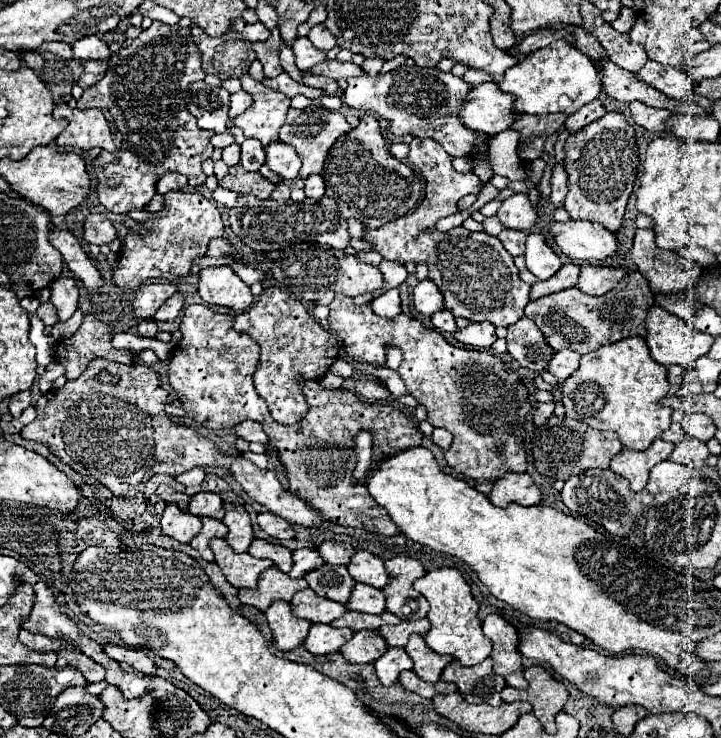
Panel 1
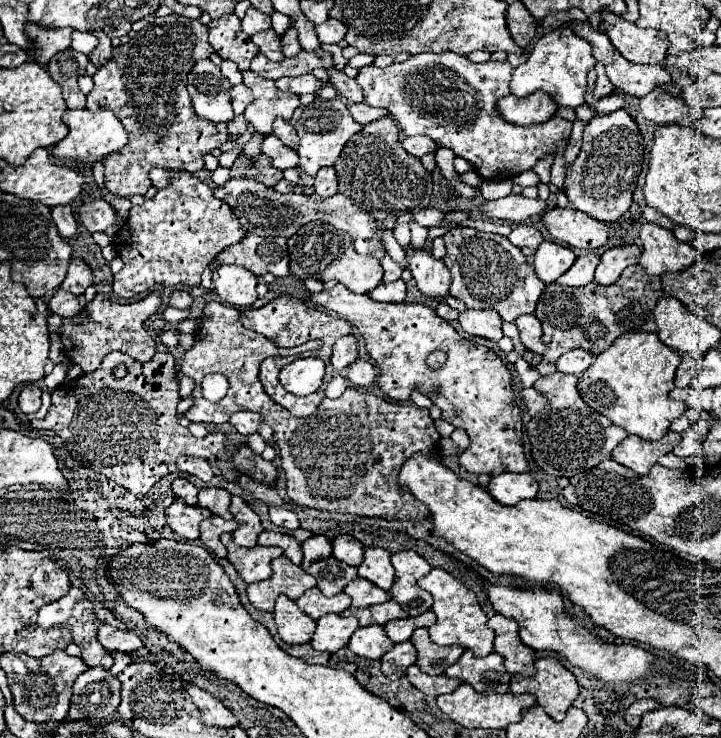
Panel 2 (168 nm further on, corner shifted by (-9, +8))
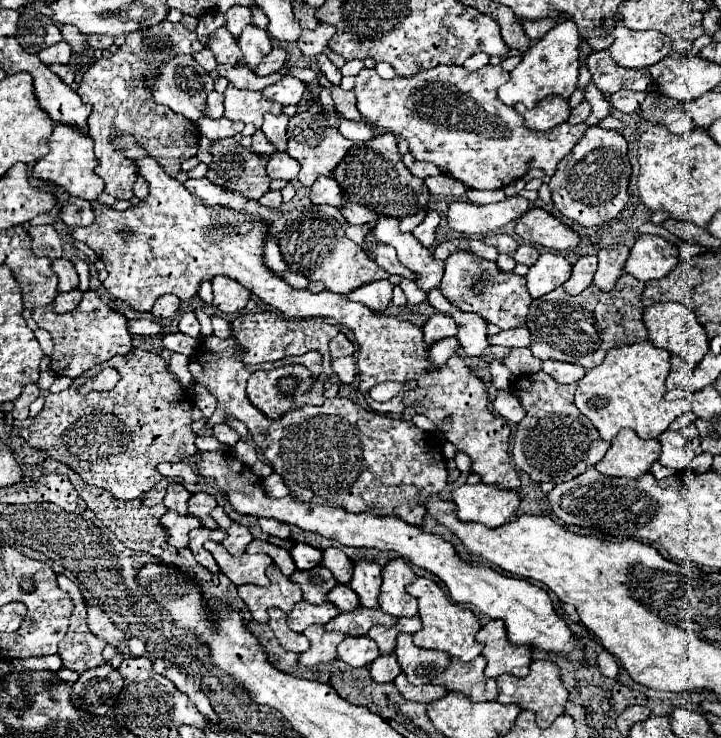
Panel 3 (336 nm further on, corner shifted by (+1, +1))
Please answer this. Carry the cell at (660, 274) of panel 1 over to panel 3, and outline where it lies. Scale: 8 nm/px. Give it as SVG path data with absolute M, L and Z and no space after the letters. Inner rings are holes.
M640 235L630 251L624 271L638 281L648 283L668 275L678 265L678 261L680 255L676 245L656 235Z

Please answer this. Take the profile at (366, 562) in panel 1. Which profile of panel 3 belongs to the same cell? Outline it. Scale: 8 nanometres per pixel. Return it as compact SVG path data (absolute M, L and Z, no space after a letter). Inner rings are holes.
M360 561L354 567L354 575L350 581L350 587L358 593L360 605L364 607L378 607L378 595L380 595L380 583L382 583L382 567L372 561Z

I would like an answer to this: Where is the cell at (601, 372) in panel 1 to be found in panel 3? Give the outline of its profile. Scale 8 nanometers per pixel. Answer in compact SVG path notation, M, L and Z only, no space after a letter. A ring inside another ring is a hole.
M640 341L640 343L632 343L632 345L622 345L622 347L616 347L612 349L606 359L586 371L586 375L578 381L578 387L576 387L576 407L580 409L582 415L586 415L594 427L600 431L602 439L606 441L612 441L620 429L634 429L642 439L656 439L660 433L664 433L670 423L690 411L690 403L686 399L680 399L680 401L664 401L664 393L666 393L666 377L670 373L670 353L666 349L656 349L650 341Z

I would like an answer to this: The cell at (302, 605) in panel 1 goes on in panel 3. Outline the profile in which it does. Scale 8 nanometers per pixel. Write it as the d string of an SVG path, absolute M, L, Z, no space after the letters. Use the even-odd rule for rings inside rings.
M300 601L294 605L294 609L288 613L288 627L296 633L302 633L310 625L326 625L330 619L338 615L338 607L334 603L322 603L312 605L308 601Z

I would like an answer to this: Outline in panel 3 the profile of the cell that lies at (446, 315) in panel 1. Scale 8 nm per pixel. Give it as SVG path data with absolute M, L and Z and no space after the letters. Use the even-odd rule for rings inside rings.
M436 313L424 325L426 343L434 343L434 341L440 341L444 337L454 337L454 335L456 335L456 323L448 315Z

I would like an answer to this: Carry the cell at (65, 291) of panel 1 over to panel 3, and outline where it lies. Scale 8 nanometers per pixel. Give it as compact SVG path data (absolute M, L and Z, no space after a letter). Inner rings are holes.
M56 259L52 261L52 271L58 275L58 291L68 293L78 289L78 275L74 269L74 263L68 259Z

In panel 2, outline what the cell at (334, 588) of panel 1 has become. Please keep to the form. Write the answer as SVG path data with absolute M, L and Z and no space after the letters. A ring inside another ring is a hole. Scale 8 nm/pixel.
M334 556L314 562L306 572L318 580L318 588L324 596L336 596L346 588L348 582L352 582L358 576L356 568L336 560Z

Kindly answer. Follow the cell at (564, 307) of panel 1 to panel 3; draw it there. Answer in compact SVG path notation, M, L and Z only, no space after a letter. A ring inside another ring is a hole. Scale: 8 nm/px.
M624 273L610 291L600 291L596 285L590 285L580 295L572 297L558 287L534 299L526 319L526 327L532 333L532 355L542 361L568 361L584 369L592 369L602 363L612 347L646 341L648 331L642 323L644 287L646 285L642 281Z

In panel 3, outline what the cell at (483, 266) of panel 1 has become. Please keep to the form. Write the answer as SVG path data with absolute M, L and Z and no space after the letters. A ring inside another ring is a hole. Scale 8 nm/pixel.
M458 249L450 253L450 257L446 259L446 271L442 277L440 291L460 311L480 313L482 319L498 325L500 329L524 327L528 307L532 303L524 277L514 273L504 273L496 265L496 261L486 261L470 249Z

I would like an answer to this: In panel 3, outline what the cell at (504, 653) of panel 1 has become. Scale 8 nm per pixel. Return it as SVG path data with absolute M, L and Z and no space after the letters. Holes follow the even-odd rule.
M488 621L476 635L478 641L484 643L484 659L488 661L484 675L486 677L498 677L504 673L510 673L514 677L526 677L528 667L532 661L530 647L516 647L510 645L506 637L506 629L502 621Z

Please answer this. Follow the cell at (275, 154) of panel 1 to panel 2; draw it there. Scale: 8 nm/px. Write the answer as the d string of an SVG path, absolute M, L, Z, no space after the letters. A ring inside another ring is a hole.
M276 118L276 120L274 120L274 130L272 130L272 134L274 134L276 138L280 138L284 144L288 144L292 150L298 148L298 134L296 134L296 130L292 128L292 124L290 124L288 120Z

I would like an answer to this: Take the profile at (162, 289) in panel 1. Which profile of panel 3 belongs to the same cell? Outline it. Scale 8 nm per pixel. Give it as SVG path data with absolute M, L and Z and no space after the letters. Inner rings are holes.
M86 291L80 305L64 315L52 311L50 305L38 307L32 319L40 329L46 329L54 341L54 353L50 359L50 369L56 375L66 375L72 379L82 377L88 369L98 363L108 361L114 355L128 355L132 351L132 335L128 331L128 319L122 313L108 309L94 291Z

